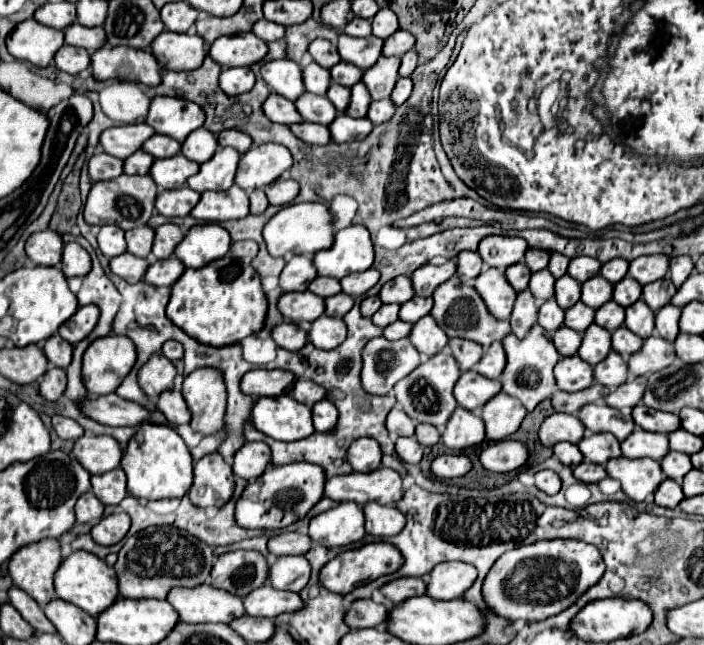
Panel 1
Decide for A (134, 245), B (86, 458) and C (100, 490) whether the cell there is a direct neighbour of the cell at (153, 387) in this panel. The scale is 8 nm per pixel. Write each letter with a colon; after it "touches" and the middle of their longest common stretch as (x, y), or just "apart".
A: apart
B: apart
C: apart

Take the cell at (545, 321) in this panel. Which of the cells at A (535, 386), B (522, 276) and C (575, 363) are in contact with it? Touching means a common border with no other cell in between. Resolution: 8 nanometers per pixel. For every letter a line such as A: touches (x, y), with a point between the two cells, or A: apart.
A: touches (543, 328)
B: apart
C: apart

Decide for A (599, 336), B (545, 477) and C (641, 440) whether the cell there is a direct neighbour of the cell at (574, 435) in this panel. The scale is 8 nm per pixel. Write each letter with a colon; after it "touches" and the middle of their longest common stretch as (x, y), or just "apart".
A: apart
B: apart
C: apart

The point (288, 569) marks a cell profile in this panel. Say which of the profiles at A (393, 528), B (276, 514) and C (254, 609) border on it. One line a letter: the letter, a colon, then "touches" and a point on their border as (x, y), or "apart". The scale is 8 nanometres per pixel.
A: apart
B: apart
C: touches (281, 589)

